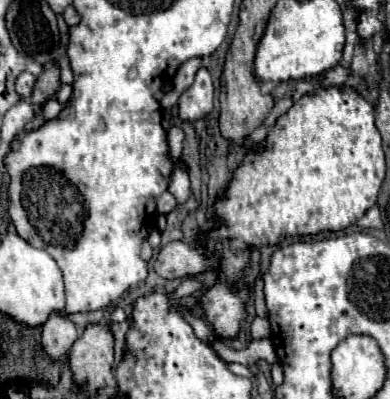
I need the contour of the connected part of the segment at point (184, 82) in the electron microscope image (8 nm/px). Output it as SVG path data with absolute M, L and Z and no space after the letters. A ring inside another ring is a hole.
M191 58L189 62L181 64L181 68L177 70L177 74L175 74L175 78L173 78L175 90L173 90L173 94L169 94L169 98L171 98L171 96L177 98L183 90L187 90L187 88L193 84L195 72L197 72L199 68L201 68L201 58Z

